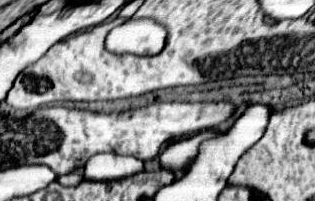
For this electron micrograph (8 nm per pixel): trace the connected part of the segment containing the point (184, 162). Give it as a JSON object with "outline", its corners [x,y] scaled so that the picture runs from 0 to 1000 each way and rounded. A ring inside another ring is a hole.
{"outline":[[[644,652],[644,662],[625,662],[619,682],[594,682],[594,692],[568,692],[568,701],[543,711],[517,751],[517,831],[543,841],[543,851],[594,841],[619,801],[619,781],[632,761],[632,721],[689,672],[695,672],[689,652]]]}

